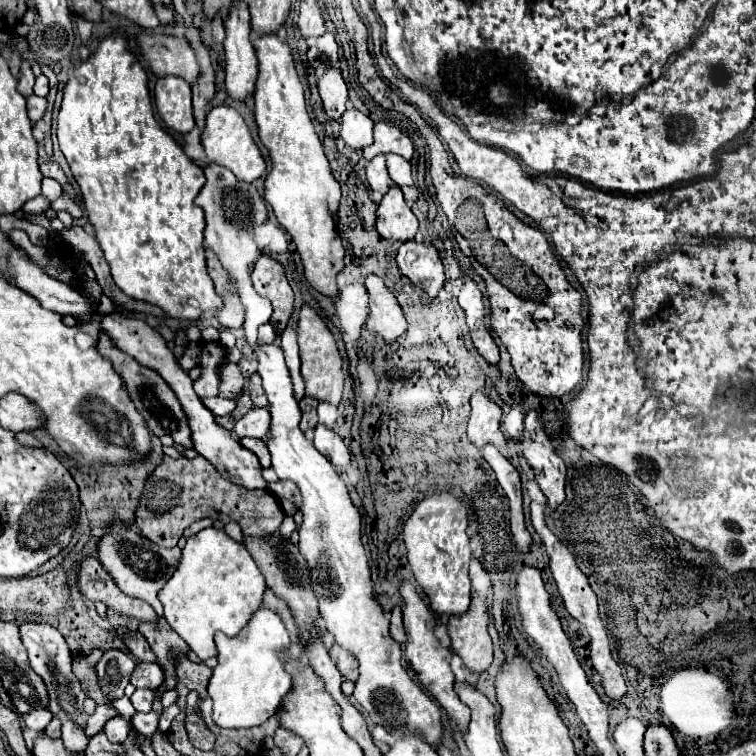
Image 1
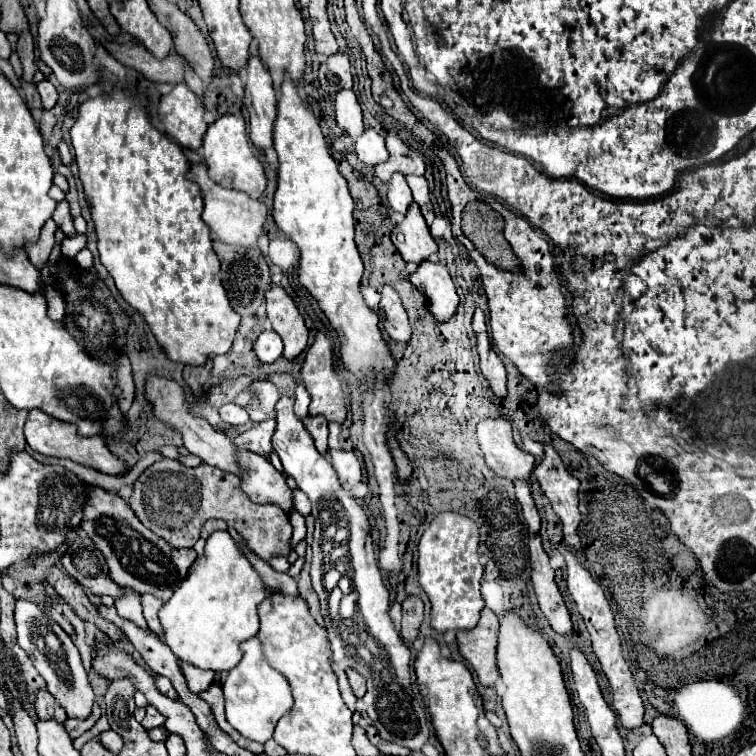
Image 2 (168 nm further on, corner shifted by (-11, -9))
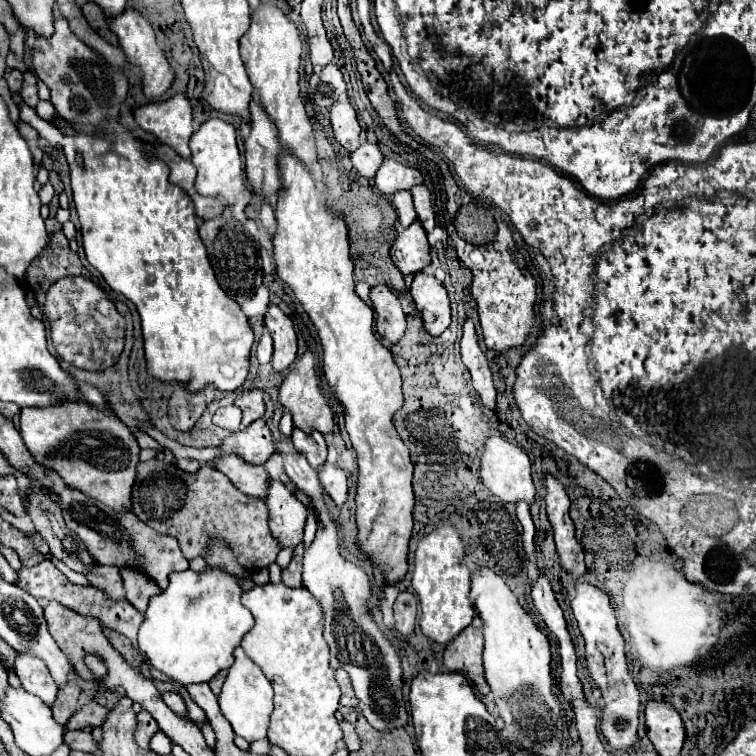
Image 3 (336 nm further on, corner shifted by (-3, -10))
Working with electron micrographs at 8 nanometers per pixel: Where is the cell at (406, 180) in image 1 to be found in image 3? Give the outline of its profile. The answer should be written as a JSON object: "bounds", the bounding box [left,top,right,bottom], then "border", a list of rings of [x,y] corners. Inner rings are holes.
{"bounds":[412,184,434,232],"border":[[[418,184],[418,186],[412,186],[412,198],[414,198],[414,208],[418,212],[418,218],[422,222],[422,226],[426,228],[426,232],[430,232],[434,228],[434,210],[432,210],[432,204],[430,204],[430,192],[426,190],[426,186]]]}

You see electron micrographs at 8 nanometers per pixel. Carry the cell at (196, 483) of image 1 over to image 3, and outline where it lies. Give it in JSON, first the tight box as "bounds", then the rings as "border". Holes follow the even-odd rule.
{"bounds":[132,458,282,572],"border":[[[156,458],[140,462],[136,482],[132,486],[132,512],[156,532],[174,536],[188,560],[204,554],[206,540],[210,536],[228,542],[238,562],[250,572],[270,566],[282,550],[280,542],[268,528],[264,502],[242,494],[222,472],[208,464],[190,474]]]}

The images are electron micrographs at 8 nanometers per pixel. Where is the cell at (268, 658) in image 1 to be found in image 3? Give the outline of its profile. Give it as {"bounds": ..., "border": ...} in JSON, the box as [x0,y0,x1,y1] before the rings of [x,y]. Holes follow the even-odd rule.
{"bounds":[218,646,274,742],"border":[[[240,646],[234,650],[234,656],[236,656],[236,662],[228,670],[228,676],[224,680],[218,702],[220,702],[222,714],[230,722],[232,730],[238,736],[242,736],[246,742],[254,742],[254,740],[266,738],[266,732],[270,726],[270,714],[274,710],[274,704],[272,704],[274,692],[272,692],[272,684],[266,680],[264,672],[246,656],[246,652]]]}

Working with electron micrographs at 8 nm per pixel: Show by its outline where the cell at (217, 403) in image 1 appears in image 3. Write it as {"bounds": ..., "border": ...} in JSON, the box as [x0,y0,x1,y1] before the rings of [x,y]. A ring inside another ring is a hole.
{"bounds":[214,404,242,432],"border":[[[234,404],[218,408],[214,414],[214,424],[220,428],[228,428],[232,432],[236,432],[240,428],[240,420],[242,420],[242,410]]]}

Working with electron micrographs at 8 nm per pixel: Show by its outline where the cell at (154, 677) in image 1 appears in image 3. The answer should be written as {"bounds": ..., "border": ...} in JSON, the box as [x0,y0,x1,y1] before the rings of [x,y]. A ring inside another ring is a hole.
{"bounds":[162,692,186,714],"border":[[[164,692],[164,694],[162,694],[162,698],[164,698],[164,702],[168,704],[168,708],[170,708],[170,710],[174,710],[174,712],[178,712],[178,714],[184,714],[184,712],[186,712],[184,700],[182,700],[176,692]]]}

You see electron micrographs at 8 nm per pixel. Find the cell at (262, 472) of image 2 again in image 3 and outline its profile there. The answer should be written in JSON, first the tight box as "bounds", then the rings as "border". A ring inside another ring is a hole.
{"bounds":[264,478,306,546],"border":[[[268,478],[268,494],[264,504],[268,506],[270,532],[278,536],[282,546],[298,546],[302,542],[306,524],[306,506],[280,482]]]}

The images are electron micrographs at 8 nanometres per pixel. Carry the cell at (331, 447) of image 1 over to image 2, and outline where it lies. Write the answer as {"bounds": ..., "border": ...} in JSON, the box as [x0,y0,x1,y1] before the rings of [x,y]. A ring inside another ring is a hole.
{"bounds":[328,449,362,491],"border":[[[330,449],[328,455],[330,455],[330,463],[336,469],[336,475],[340,479],[340,485],[346,491],[362,479],[362,467],[360,467],[360,463],[358,463],[358,459],[352,451],[334,451],[334,449]]]}

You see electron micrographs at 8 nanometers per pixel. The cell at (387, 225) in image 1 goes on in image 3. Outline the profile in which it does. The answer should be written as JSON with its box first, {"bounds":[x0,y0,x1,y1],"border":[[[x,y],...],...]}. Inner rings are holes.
{"bounds":[390,220,430,274],"border":[[[414,220],[396,236],[390,254],[402,274],[416,274],[430,264],[430,246],[420,220]]]}

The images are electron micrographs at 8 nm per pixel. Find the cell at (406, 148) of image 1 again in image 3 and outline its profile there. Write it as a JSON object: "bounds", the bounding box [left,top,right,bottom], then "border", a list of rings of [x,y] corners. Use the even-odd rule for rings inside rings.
{"bounds":[374,158,422,196],"border":[[[386,158],[374,176],[374,184],[382,194],[390,196],[392,192],[410,190],[414,184],[422,184],[422,174],[416,168]]]}

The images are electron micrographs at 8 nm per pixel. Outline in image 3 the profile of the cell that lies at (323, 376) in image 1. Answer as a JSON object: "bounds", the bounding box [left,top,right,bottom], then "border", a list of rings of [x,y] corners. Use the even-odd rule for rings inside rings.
{"bounds":[278,350,334,434],"border":[[[310,350],[304,352],[296,364],[292,364],[292,370],[286,374],[286,378],[284,378],[282,386],[280,386],[278,400],[284,404],[286,410],[292,412],[296,428],[300,428],[304,432],[310,432],[310,430],[318,430],[322,434],[332,432],[332,428],[334,428],[334,414],[332,414],[326,398],[322,396],[320,388],[318,388],[316,362],[314,362],[314,354]]]}

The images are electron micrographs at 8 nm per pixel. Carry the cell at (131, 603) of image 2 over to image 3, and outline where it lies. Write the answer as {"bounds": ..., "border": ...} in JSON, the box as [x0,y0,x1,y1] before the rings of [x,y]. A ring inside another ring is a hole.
{"bounds":[88,564,124,600],"border":[[[96,564],[96,568],[88,574],[88,580],[94,588],[102,588],[112,600],[122,600],[124,598],[124,588],[122,588],[122,576],[118,568],[104,568]]]}

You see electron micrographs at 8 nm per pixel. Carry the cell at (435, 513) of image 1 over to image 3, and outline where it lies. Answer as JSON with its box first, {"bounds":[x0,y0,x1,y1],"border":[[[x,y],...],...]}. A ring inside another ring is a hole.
{"bounds":[412,524,474,644],"border":[[[442,524],[426,534],[414,554],[414,574],[412,588],[420,600],[420,628],[424,636],[438,644],[448,644],[454,640],[474,618],[474,608],[470,602],[470,566],[464,560],[466,548],[460,540],[460,532]]]}

